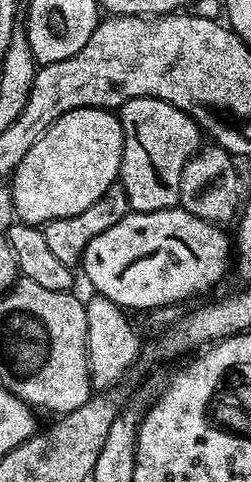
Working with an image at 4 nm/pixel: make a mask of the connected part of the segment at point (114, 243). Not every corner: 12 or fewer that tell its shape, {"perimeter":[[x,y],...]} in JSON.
{"perimeter":[[181,207],[128,211],[81,269],[120,308],[178,305],[233,264]]}

